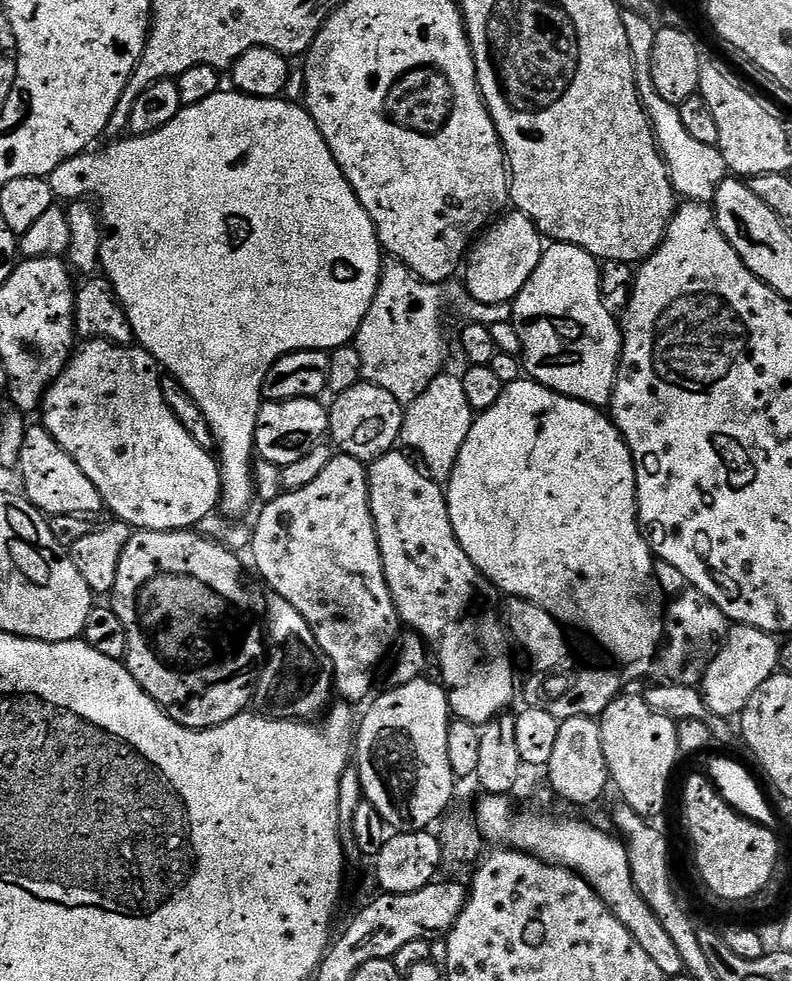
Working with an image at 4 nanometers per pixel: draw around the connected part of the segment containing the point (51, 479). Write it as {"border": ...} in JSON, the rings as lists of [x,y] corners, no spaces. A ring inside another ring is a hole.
{"border":[[[43,426],[29,427],[22,440],[19,470],[25,479],[24,496],[48,516],[88,516],[101,511],[102,501],[94,482],[82,474],[78,462],[58,446]]]}

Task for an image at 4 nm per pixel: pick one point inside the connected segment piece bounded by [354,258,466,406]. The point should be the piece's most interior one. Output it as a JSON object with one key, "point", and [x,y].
{"point":[400,330]}

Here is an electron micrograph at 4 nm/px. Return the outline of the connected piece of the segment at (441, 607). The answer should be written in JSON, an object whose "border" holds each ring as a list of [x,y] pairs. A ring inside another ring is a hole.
{"border":[[[393,450],[367,465],[370,510],[386,582],[394,598],[399,623],[419,634],[434,653],[435,663],[436,660],[440,663],[439,679],[448,693],[451,715],[457,720],[482,726],[505,711],[512,695],[515,692],[517,695],[518,680],[516,684],[516,672],[512,669],[513,649],[497,609],[495,612],[488,601],[488,581],[476,569],[474,562],[470,562],[454,534],[454,526],[450,526],[445,489],[427,471],[419,467],[416,469],[403,454],[403,451]]]}

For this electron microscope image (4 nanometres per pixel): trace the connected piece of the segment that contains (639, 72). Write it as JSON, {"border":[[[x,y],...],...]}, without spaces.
{"border":[[[623,9],[620,16],[626,28],[626,38],[630,44],[632,61],[634,62],[636,89],[655,134],[656,145],[659,147],[664,164],[667,166],[667,172],[670,174],[672,187],[679,197],[693,203],[713,203],[718,186],[724,179],[727,179],[729,173],[725,159],[722,158],[717,146],[703,145],[702,142],[695,141],[690,137],[690,134],[683,129],[678,106],[667,102],[658,94],[652,76],[653,44],[658,31],[657,27],[653,26],[653,21],[647,16],[641,15],[640,12],[628,9]]]}

